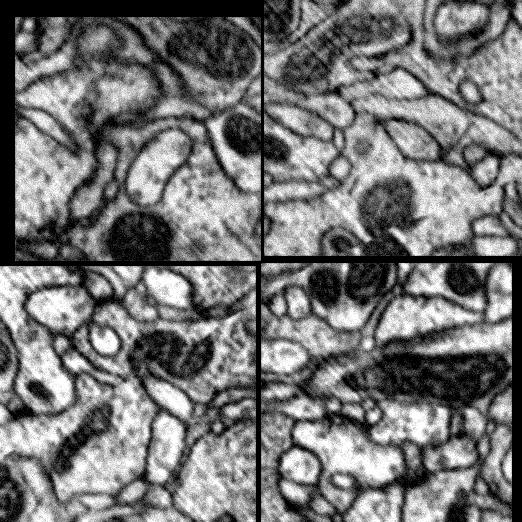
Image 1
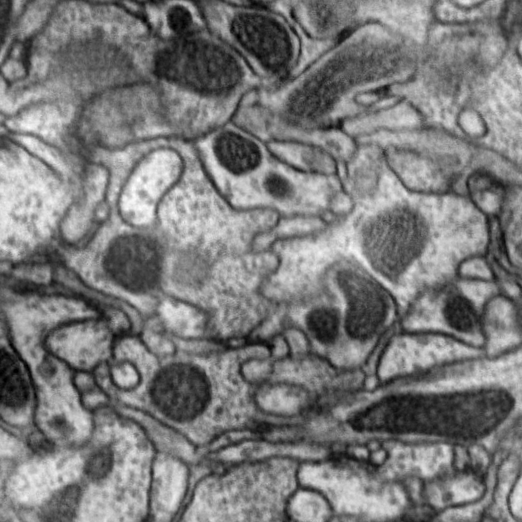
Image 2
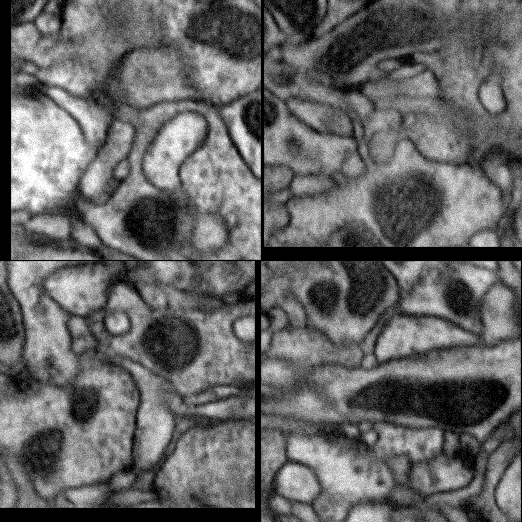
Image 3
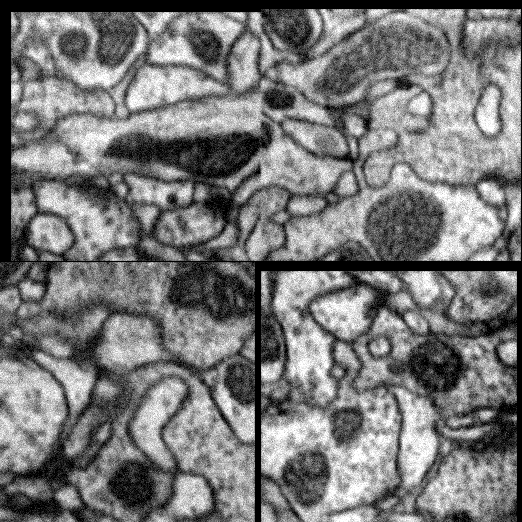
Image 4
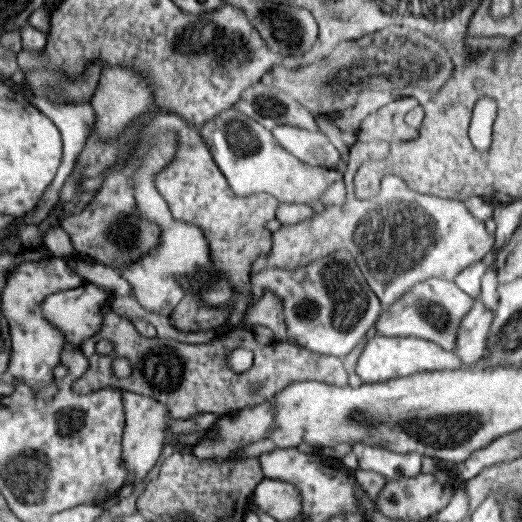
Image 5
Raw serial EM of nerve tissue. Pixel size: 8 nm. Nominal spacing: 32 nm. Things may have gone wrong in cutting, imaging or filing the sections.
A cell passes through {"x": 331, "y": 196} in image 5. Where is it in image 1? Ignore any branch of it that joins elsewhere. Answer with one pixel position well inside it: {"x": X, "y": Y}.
{"x": 341, "y": 167}

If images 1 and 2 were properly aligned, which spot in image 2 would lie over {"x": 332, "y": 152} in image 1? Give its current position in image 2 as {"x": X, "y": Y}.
{"x": 337, "y": 188}

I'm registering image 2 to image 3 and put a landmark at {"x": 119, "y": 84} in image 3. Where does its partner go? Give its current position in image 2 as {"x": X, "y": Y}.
{"x": 89, "y": 126}

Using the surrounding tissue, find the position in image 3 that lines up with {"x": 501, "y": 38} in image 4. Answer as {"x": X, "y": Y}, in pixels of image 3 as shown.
{"x": 505, "y": 16}

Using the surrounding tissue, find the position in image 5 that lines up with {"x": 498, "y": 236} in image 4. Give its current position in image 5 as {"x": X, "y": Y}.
{"x": 485, "y": 254}

